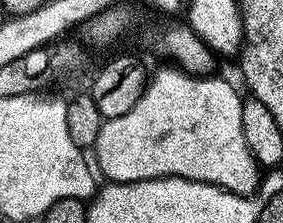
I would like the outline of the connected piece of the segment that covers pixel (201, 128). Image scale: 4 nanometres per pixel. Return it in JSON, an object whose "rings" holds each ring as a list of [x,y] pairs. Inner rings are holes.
{"rings":[[[170,66],[163,72],[155,71],[152,79],[146,86],[146,93],[140,98],[140,102],[136,106],[136,110],[128,110],[128,114],[124,114],[124,118],[116,118],[115,120],[105,121],[103,129],[100,130],[100,136],[96,147],[98,154],[98,164],[96,160],[96,168],[99,173],[102,172],[107,176],[107,181],[116,184],[135,184],[136,182],[144,182],[145,180],[195,180],[198,184],[211,184],[217,188],[223,188],[226,192],[231,192],[237,196],[253,197],[254,191],[259,191],[260,180],[258,184],[258,172],[260,166],[256,162],[256,158],[252,154],[252,150],[248,148],[248,142],[244,136],[244,122],[242,121],[242,105],[243,97],[238,97],[238,92],[226,80],[214,80],[215,78],[203,78],[200,76],[192,76],[189,72],[182,71],[177,66]]]}

